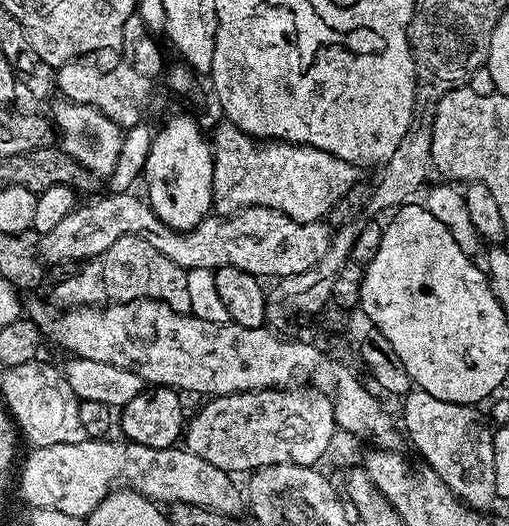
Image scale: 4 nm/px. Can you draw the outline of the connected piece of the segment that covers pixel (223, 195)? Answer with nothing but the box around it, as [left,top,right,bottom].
[211,122,341,222]

